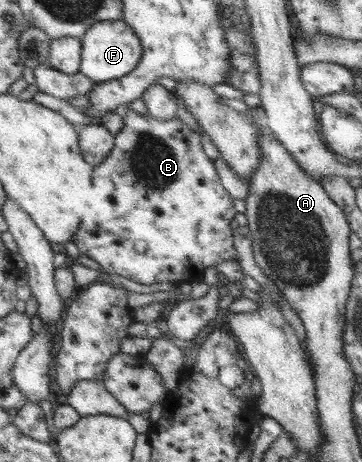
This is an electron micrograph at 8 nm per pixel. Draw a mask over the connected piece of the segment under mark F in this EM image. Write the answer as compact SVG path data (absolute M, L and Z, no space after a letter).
M122 19L96 21L82 40L82 66L84 73L96 84L111 82L129 75L140 64L143 55L142 41L134 28Z

